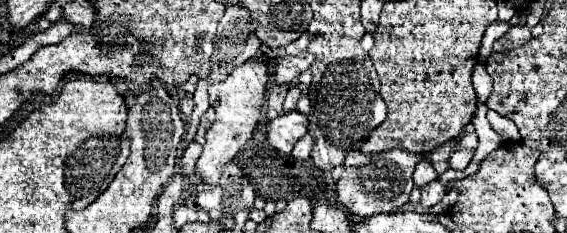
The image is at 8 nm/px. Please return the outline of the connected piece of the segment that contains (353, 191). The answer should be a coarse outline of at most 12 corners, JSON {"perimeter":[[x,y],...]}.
{"perimeter":[[350,151],[336,189],[358,217],[396,211],[420,155]]}

